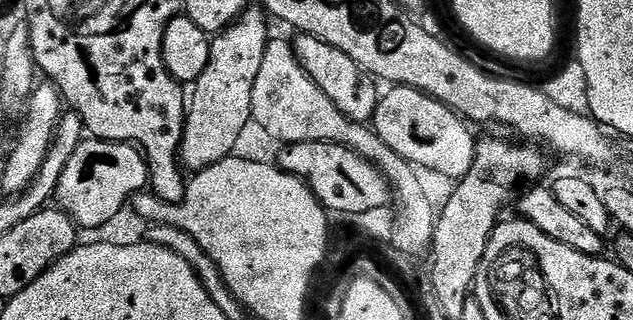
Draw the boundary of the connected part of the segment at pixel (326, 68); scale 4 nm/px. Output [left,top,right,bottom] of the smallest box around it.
[292,34,378,124]

